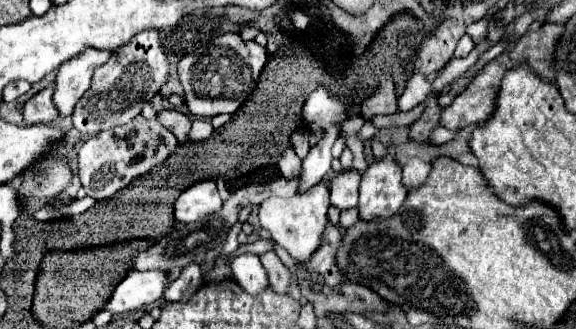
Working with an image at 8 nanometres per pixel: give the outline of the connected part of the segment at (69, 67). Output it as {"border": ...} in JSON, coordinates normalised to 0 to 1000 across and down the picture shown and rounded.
{"border":[[[148,152],[144,164],[137,164],[137,176],[123,176],[109,188],[109,201],[102,201],[92,280],[92,316],[102,340],[102,359],[127,347],[134,304],[144,292],[144,274],[151,274],[151,261],[158,255],[161,213],[186,188],[186,170],[193,170],[193,158]]]}

